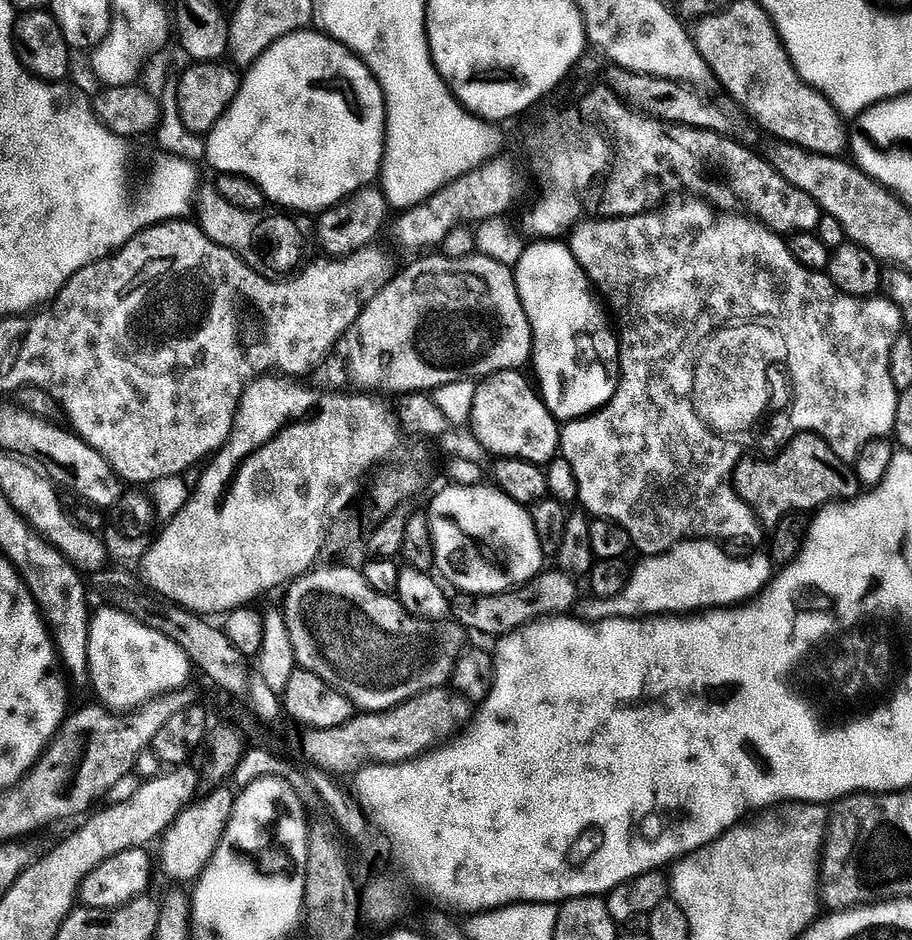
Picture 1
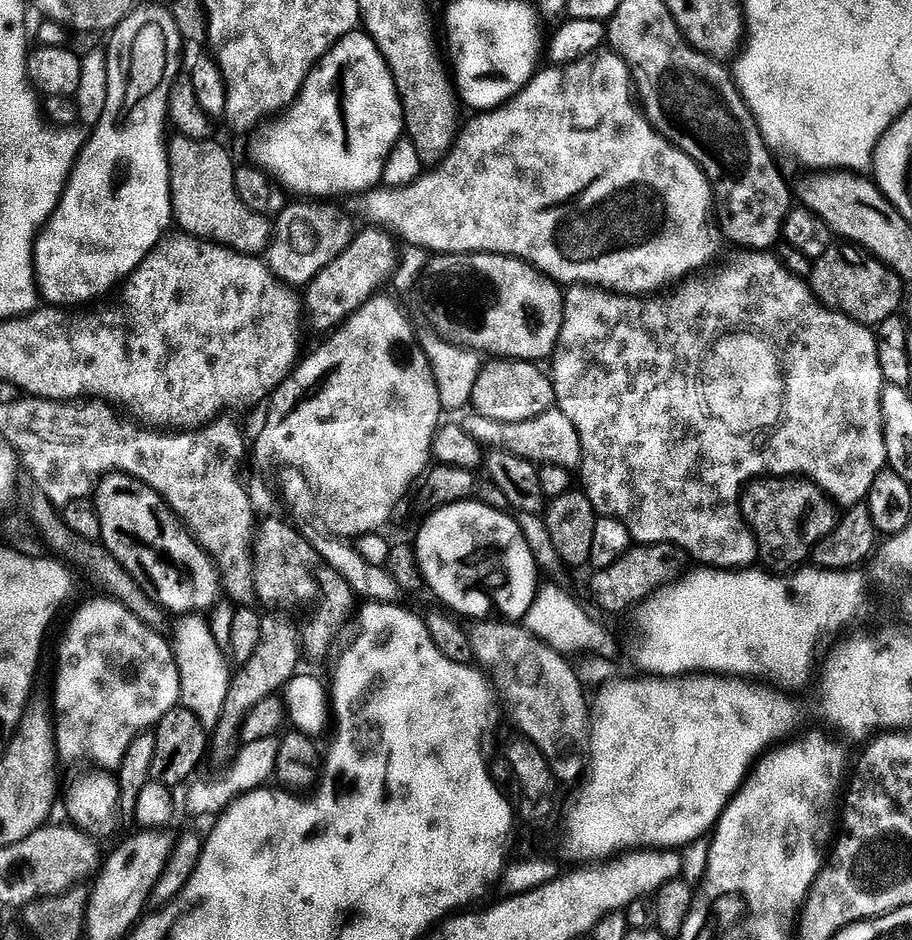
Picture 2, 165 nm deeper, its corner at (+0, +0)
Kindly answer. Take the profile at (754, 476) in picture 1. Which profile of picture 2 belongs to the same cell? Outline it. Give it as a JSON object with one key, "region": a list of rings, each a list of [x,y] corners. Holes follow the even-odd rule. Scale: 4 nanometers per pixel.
{"region":[[[772,474],[767,478],[751,481],[743,489],[740,497],[740,513],[756,539],[759,563],[773,574],[788,574],[807,565],[812,549],[836,529],[836,523],[841,518],[841,513],[831,496],[825,494],[814,481],[796,474]]]}

